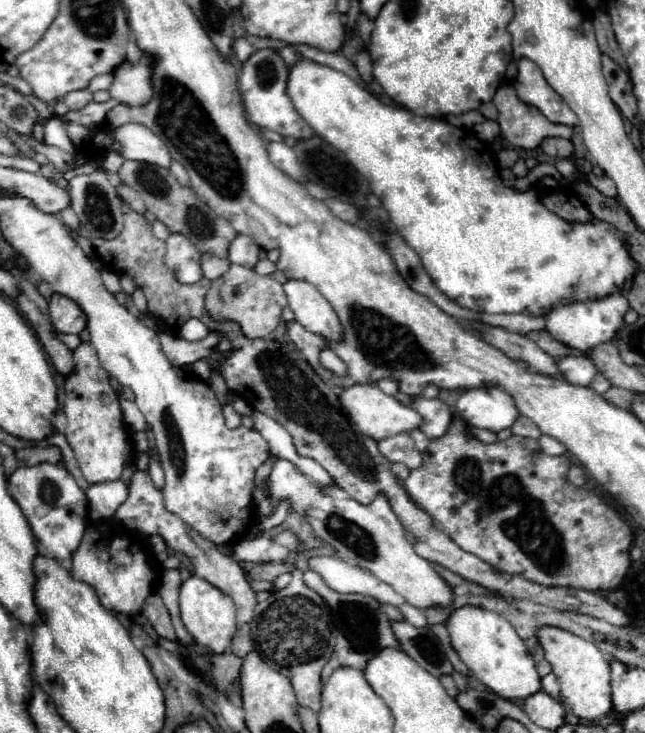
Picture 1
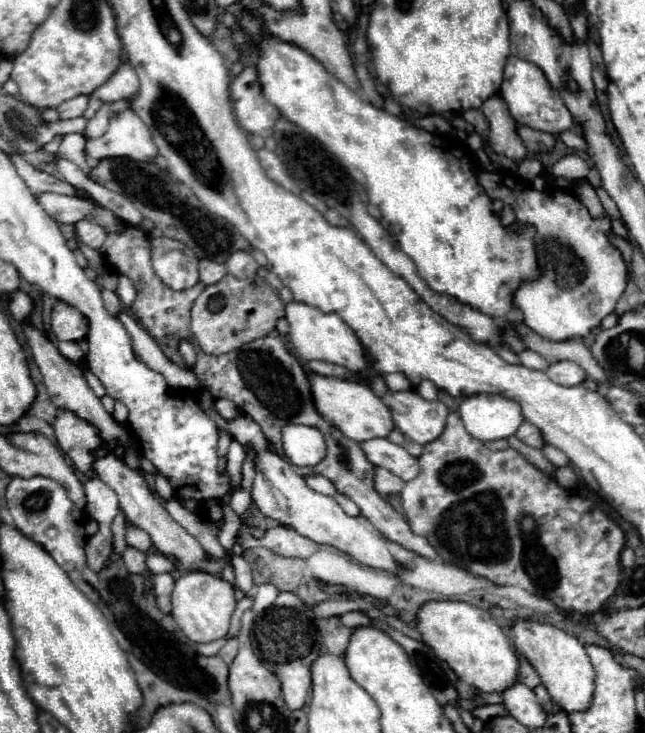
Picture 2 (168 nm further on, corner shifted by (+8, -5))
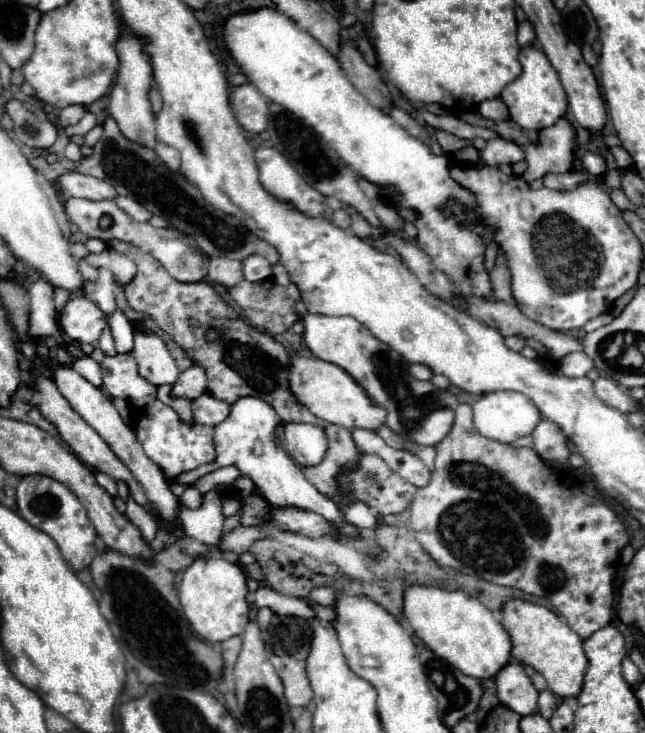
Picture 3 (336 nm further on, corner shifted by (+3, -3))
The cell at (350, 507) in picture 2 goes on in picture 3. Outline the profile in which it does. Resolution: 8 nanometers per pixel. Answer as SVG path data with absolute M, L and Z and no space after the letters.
M353 502L345 512L347 512L347 516L345 516L347 522L357 526L357 528L369 528L369 530L373 530L377 526L379 516L369 506L365 506L361 502Z

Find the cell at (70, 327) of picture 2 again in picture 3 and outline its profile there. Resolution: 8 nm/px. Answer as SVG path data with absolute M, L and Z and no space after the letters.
M85 296L71 298L61 312L63 332L69 338L85 344L97 344L107 322L109 322L109 316Z

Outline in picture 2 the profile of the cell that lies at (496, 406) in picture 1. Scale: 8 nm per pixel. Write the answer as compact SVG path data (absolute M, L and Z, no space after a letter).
M496 394L468 396L458 412L468 434L482 442L508 438L524 422L518 402Z

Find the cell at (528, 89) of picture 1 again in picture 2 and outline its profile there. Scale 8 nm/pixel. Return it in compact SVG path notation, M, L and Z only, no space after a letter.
M510 56L506 62L506 68L504 68L504 82L502 82L500 94L506 100L510 114L514 116L514 120L518 124L530 126L534 130L550 132L550 134L558 134L558 132L570 130L574 126L574 120L572 120L568 108L564 106L564 102L560 100L558 92L550 86L550 82L542 74L542 70L532 62Z

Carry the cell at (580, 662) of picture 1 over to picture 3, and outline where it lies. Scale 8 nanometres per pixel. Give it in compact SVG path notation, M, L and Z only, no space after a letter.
M519 598L507 600L501 608L501 616L503 616L501 624L509 632L513 642L511 656L517 662L535 668L547 680L547 686L553 694L561 698L577 696L581 692L589 662L583 652L583 640L567 626L567 622L549 608Z

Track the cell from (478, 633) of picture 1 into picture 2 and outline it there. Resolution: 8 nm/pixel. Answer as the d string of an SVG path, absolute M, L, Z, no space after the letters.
M458 600L426 602L416 616L422 640L444 660L458 678L480 692L504 692L508 684L516 684L520 672L520 660L510 646L504 630L482 608L476 608Z

